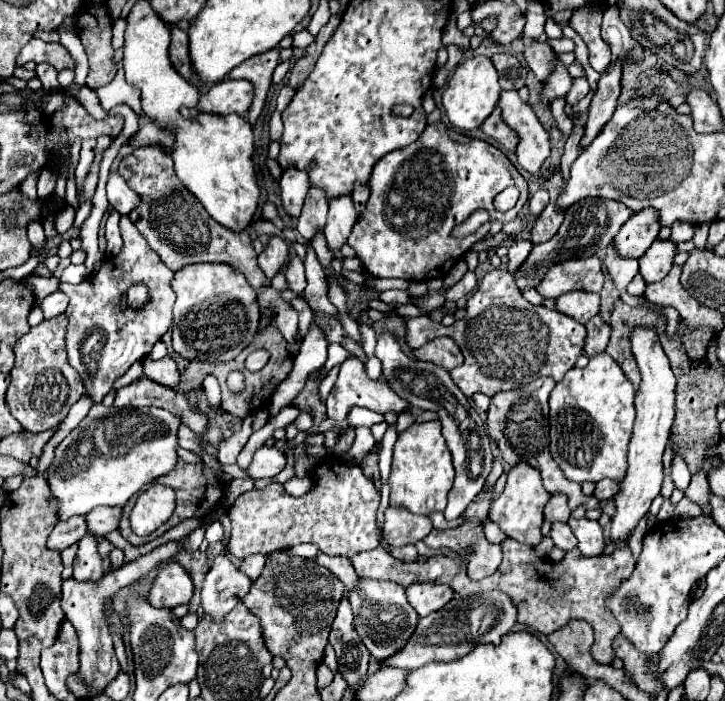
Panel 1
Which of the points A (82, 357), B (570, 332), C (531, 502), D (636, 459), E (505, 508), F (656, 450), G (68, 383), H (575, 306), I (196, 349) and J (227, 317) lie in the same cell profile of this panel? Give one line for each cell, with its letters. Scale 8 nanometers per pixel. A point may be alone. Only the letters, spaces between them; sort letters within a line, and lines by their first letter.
A
B
C E
D F
G
H
I J

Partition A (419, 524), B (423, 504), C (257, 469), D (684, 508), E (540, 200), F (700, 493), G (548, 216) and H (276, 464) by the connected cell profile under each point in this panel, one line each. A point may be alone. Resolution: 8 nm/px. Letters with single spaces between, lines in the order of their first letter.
A
B
C H
D
E
F
G

